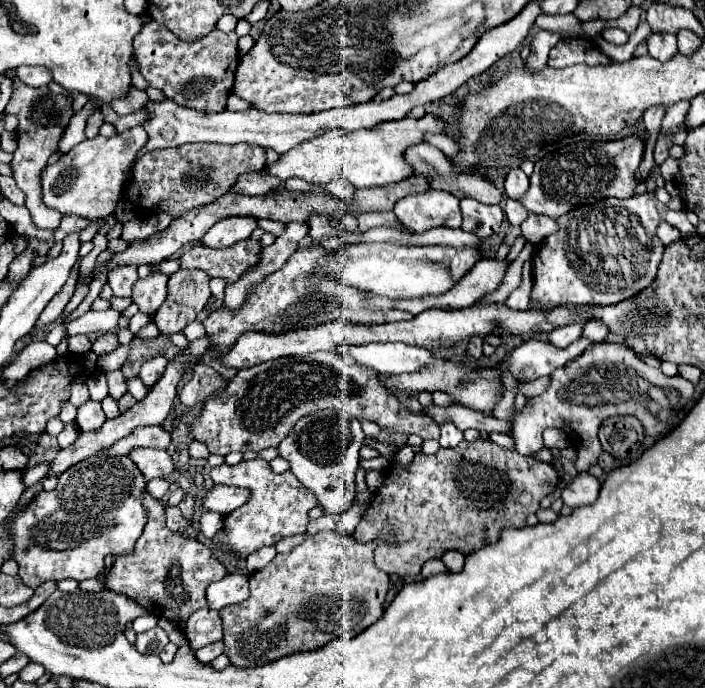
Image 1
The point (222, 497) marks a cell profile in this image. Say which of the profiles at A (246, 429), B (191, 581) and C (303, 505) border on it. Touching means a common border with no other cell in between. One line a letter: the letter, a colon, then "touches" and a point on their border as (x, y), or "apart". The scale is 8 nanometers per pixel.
A: apart
B: apart
C: touches (237, 486)

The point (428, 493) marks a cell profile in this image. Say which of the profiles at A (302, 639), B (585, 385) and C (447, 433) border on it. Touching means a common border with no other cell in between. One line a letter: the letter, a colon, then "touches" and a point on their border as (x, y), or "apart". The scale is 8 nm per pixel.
A: touches (373, 554)
B: touches (521, 453)
C: touches (452, 447)

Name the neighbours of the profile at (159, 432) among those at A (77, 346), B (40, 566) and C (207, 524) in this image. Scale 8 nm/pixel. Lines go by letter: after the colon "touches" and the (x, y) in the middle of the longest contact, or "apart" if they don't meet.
A: apart
B: touches (115, 455)
C: apart

